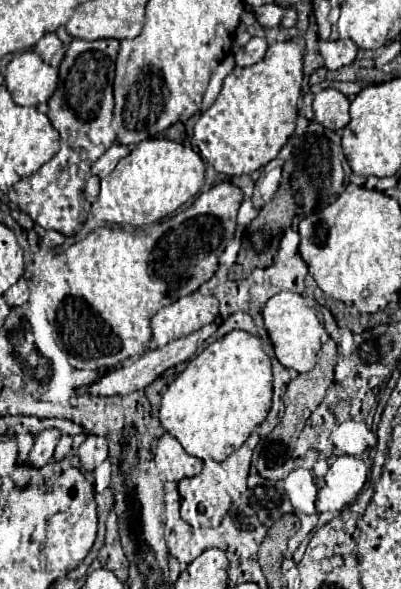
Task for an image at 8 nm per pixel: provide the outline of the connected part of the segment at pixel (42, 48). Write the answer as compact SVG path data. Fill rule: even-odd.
M44 34L38 44L34 46L34 52L40 56L40 60L52 68L58 68L60 60L62 60L62 44L56 38L56 34Z

